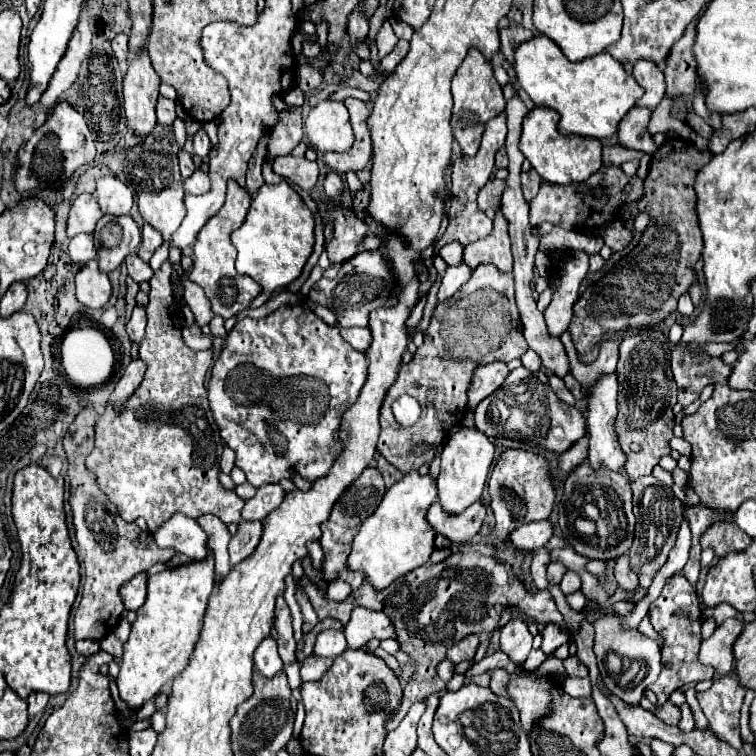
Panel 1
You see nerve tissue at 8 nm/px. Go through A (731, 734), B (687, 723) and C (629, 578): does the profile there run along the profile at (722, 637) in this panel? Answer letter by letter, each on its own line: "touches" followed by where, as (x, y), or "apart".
A: touches (724, 674)
B: apart
C: apart

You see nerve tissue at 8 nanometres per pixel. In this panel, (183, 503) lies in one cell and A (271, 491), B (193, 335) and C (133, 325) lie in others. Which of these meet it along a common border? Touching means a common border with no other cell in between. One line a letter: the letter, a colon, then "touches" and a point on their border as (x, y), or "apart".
A: touches (241, 511)
B: touches (187, 345)
C: touches (145, 326)

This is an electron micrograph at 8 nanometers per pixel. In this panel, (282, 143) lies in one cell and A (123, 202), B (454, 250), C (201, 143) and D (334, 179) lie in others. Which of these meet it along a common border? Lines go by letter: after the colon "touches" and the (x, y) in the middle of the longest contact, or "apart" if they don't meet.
A: apart
B: apart
C: apart
D: apart

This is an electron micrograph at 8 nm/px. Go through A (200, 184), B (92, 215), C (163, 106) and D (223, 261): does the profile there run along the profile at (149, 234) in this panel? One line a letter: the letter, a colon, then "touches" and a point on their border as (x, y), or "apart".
A: apart
B: apart
C: apart
D: apart

